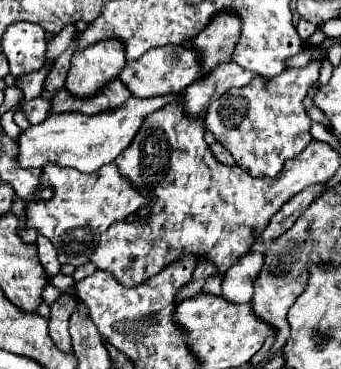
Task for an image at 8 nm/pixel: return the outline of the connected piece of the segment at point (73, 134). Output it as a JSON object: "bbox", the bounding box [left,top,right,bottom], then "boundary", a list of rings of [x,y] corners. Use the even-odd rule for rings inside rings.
{"bbox":[19,94,181,173],"boundary":[[[165,94],[155,98],[129,98],[125,104],[105,110],[103,114],[85,116],[81,112],[65,112],[65,114],[51,114],[43,124],[31,126],[29,130],[21,132],[19,136],[19,166],[43,167],[54,163],[60,167],[72,167],[83,173],[93,173],[99,170],[99,166],[105,166],[113,162],[113,158],[123,152],[135,134],[139,132],[145,116],[165,108],[173,100],[181,100],[181,94]],[[97,150],[101,158],[97,156]]]}

